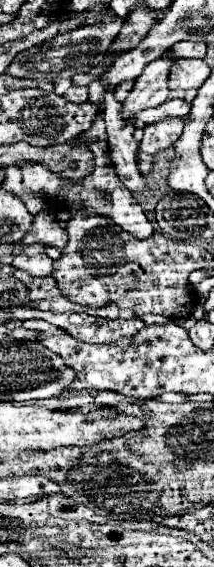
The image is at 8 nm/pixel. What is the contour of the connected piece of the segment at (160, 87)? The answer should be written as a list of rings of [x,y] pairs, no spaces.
[[[162,57],[148,63],[144,73],[138,77],[134,89],[122,103],[122,119],[130,121],[142,109],[158,107],[168,99],[170,89],[168,89],[168,83],[164,83],[164,79],[168,79],[168,71],[172,63],[174,63],[172,59],[162,59]]]

